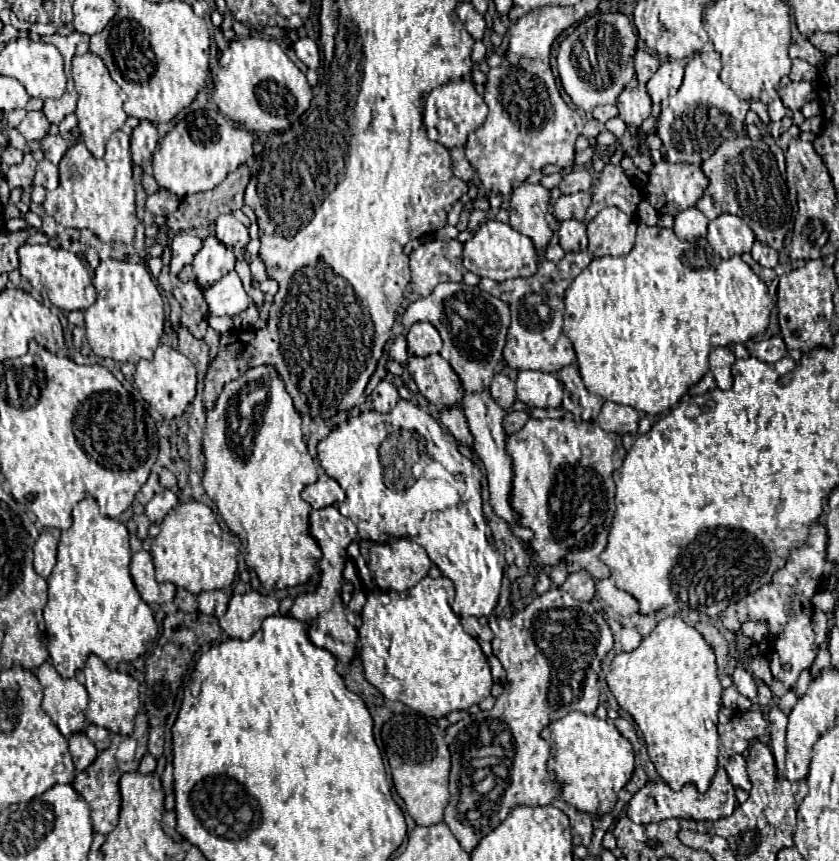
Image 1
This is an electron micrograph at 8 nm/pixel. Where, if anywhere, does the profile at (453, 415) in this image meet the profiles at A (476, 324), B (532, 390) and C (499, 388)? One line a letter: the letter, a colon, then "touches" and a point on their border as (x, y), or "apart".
A: touches (468, 425)
B: apart
C: apart

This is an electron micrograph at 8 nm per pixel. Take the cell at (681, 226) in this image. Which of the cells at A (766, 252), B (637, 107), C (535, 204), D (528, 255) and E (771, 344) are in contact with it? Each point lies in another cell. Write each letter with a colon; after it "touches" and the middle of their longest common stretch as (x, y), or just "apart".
A: apart
B: apart
C: apart
D: apart
E: apart

